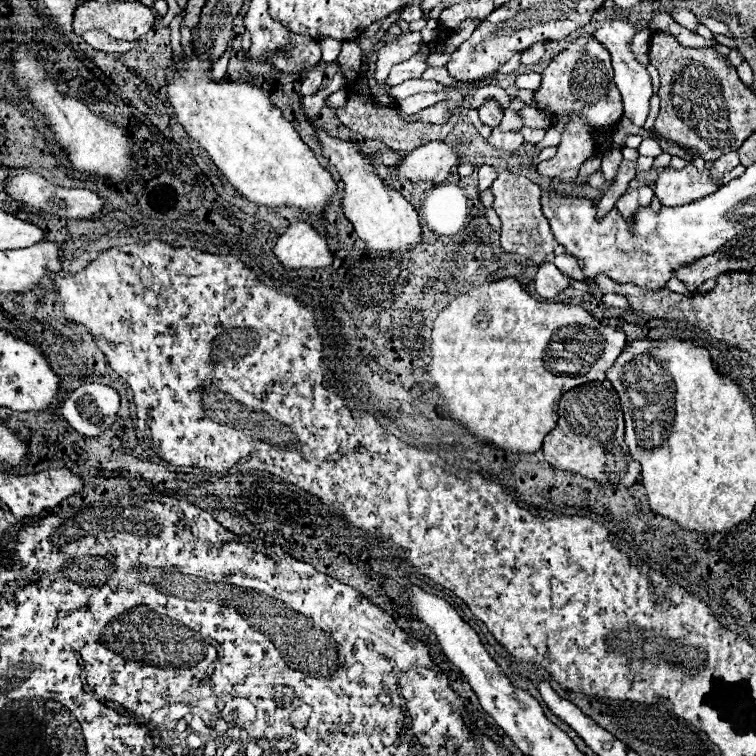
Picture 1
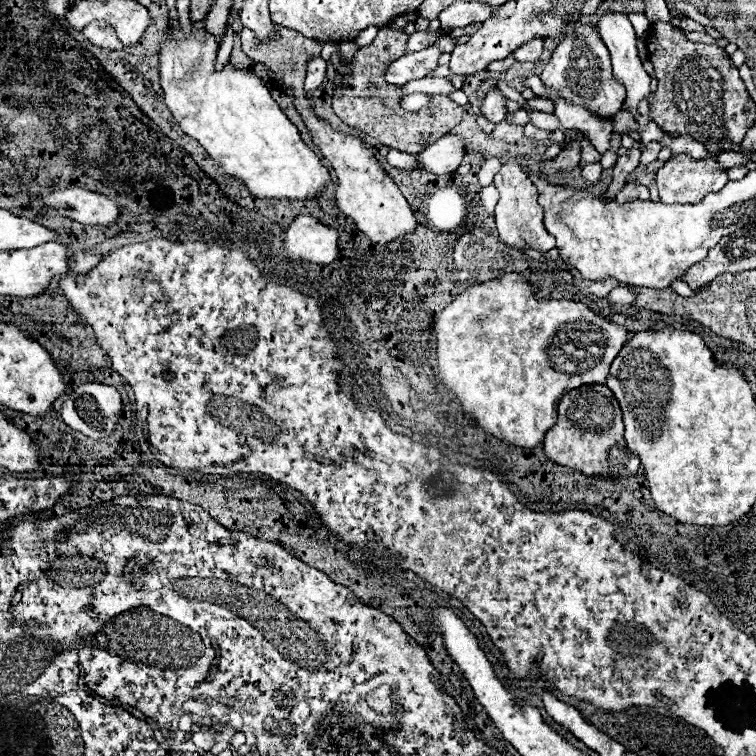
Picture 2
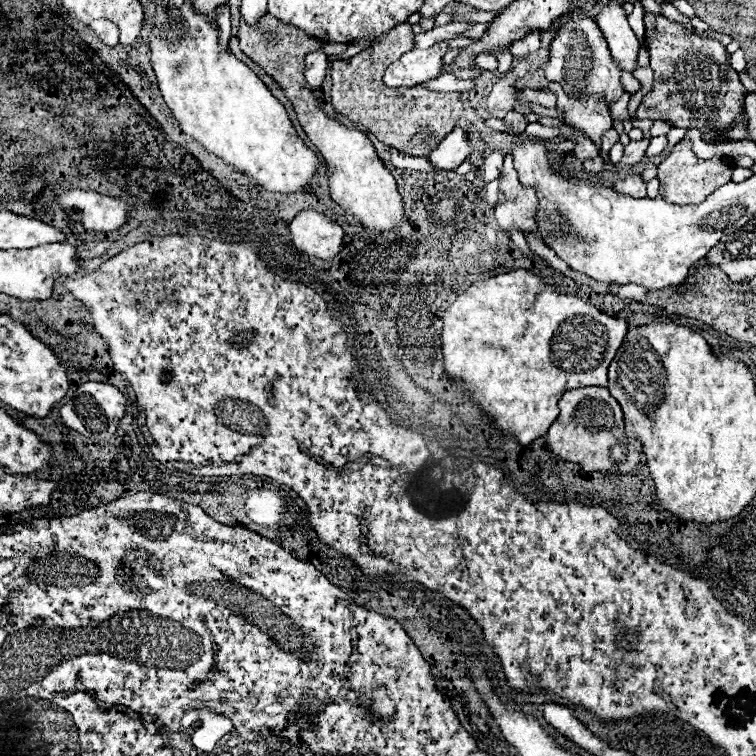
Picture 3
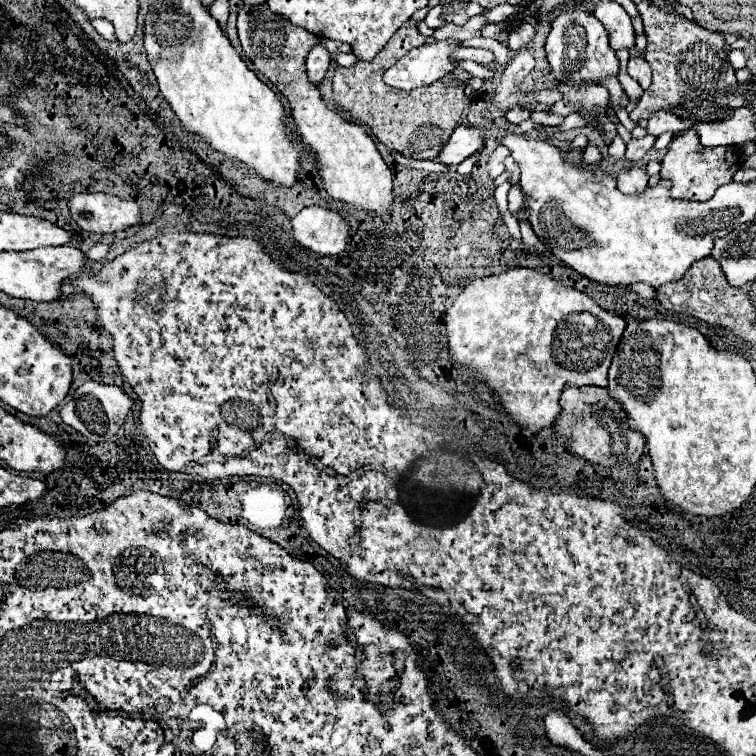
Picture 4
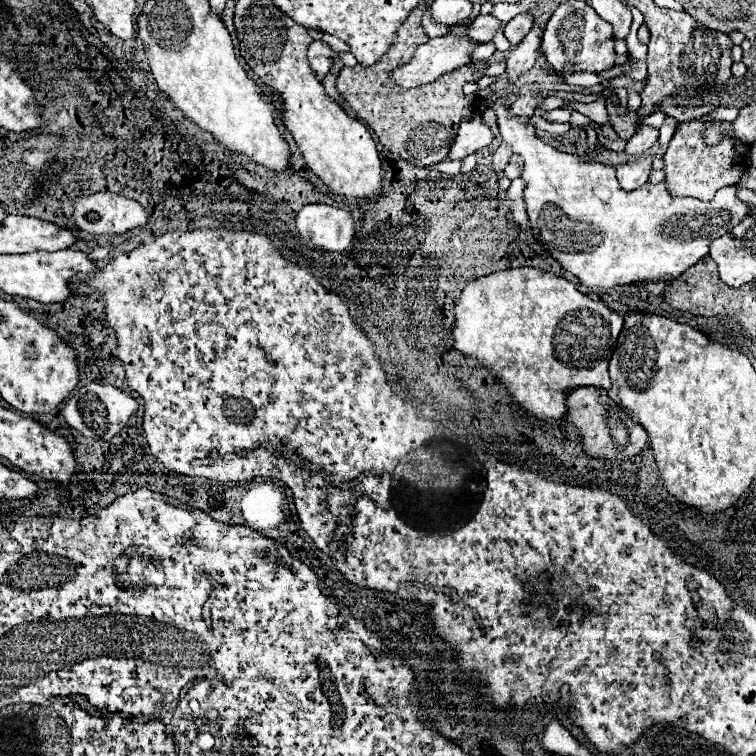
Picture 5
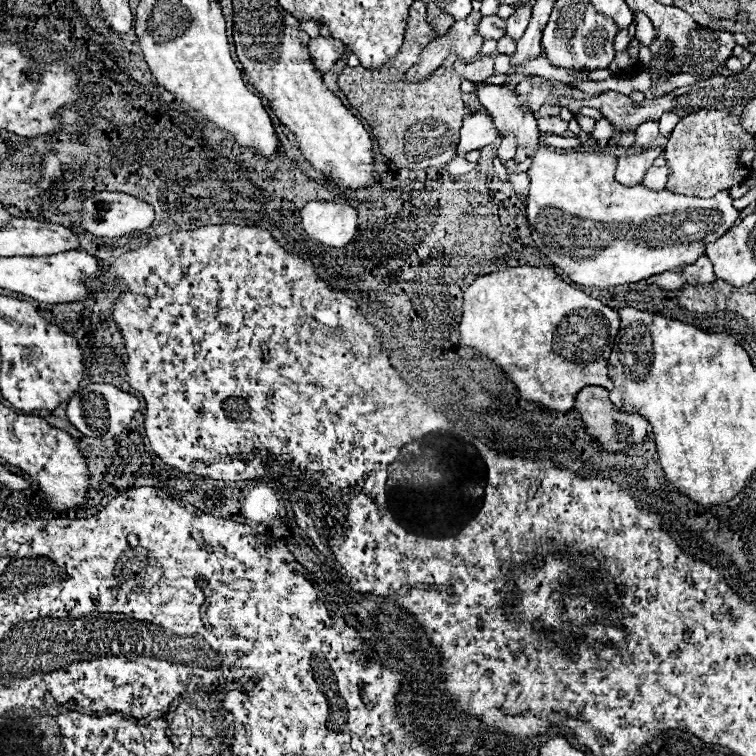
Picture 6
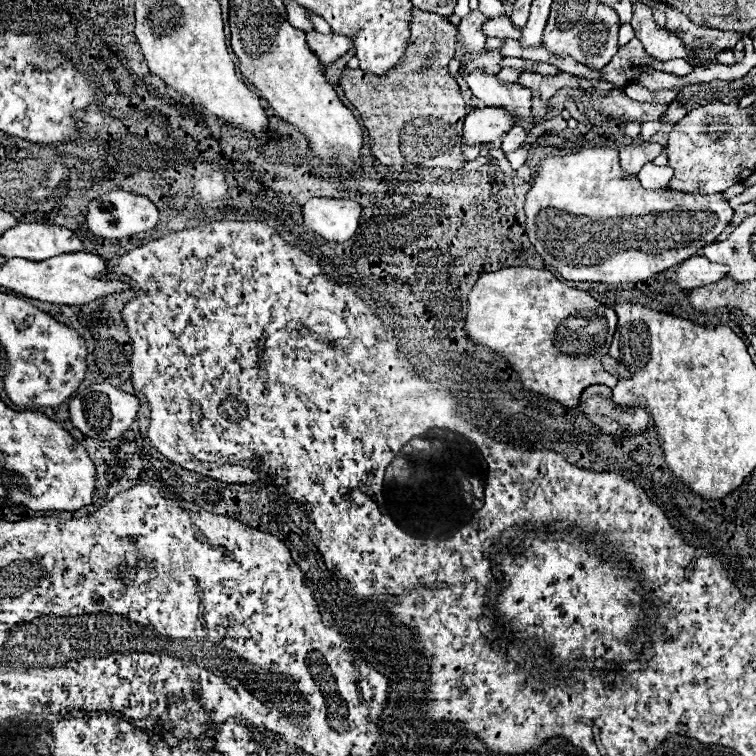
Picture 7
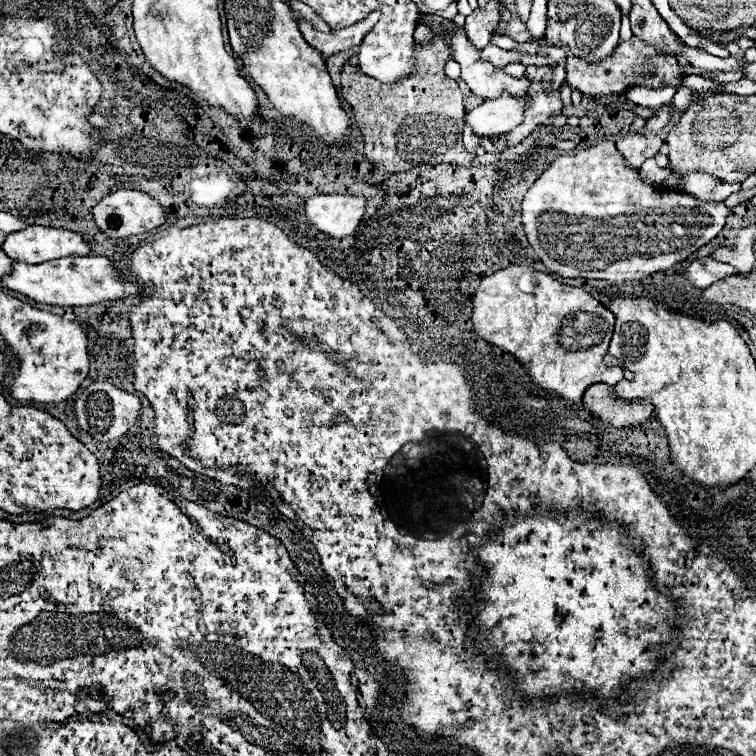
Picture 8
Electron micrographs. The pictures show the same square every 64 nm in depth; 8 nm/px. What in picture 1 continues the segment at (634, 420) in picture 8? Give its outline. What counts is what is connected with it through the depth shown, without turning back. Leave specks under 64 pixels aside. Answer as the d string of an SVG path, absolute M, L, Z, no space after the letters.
M608 380L580 384L568 390L558 404L558 424L544 438L544 458L550 466L580 474L602 486L630 488L640 478L640 464L630 458L624 444L624 416L620 398Z

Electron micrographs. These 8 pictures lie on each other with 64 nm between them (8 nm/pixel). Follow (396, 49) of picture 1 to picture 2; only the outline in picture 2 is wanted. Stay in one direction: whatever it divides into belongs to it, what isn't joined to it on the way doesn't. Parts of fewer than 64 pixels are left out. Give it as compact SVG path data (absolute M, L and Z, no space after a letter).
M438 30L438 32L432 32L432 34L430 32L414 32L414 34L410 34L410 38L406 42L406 52L404 54L412 54L412 50L424 50L448 32L450 30Z

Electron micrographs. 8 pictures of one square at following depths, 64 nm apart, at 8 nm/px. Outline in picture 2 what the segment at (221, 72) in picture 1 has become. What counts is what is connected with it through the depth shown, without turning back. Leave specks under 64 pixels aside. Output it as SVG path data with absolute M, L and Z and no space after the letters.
M228 24L217 53L216 70L221 70L229 62L233 49L234 35L234 31Z

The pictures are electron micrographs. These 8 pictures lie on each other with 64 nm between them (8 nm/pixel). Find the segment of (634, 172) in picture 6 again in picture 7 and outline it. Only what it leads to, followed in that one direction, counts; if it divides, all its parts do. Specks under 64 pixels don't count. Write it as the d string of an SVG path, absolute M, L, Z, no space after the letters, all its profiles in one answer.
M632 142L620 146L620 166L628 176L638 176L646 162L652 162L662 152L662 146L656 142Z

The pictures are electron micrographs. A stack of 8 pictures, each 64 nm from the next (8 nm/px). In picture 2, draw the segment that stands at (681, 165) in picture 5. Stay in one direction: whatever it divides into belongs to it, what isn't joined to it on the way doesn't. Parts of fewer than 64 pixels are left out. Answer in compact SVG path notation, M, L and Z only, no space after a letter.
M684 154L672 156L658 172L656 172L656 184L660 192L660 202L664 204L696 204L706 194L716 192L728 182L728 176L724 170L720 170L716 160L694 160Z

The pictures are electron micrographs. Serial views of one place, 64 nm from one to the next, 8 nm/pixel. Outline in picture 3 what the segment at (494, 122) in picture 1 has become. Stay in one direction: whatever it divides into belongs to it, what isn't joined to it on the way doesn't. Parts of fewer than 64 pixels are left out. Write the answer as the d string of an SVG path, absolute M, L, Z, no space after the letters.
M522 60L514 66L512 72L508 72L502 80L498 80L498 84L494 84L488 100L486 100L486 110L492 118L504 118L506 112L510 112L516 104L512 92L516 90L514 84L518 78L522 78L528 72L528 62Z

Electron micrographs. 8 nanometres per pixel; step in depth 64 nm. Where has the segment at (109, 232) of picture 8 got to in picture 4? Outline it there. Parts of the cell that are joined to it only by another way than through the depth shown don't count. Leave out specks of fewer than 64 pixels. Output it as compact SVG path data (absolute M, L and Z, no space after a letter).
M74 194L68 200L72 220L88 230L98 234L112 234L126 230L140 222L140 208L136 202L120 200L112 194Z

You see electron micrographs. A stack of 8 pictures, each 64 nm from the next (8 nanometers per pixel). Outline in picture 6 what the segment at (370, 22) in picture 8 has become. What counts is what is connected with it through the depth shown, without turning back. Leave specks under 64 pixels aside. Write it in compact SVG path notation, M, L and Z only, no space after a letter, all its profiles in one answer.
M318 36L318 38L310 40L308 50L310 50L310 58L312 58L312 64L316 66L316 70L324 74L334 66L334 62L342 56L342 52L346 52L346 46L342 40Z

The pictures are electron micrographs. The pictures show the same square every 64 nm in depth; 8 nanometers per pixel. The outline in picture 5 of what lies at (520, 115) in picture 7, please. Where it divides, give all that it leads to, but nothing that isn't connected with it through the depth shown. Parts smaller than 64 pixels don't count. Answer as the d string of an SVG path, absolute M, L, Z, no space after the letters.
M492 94L488 102L490 108L496 112L502 140L514 150L516 156L522 156L524 160L524 202L534 240L542 244L546 252L550 252L550 256L558 260L570 274L574 274L584 286L614 288L642 280L674 280L682 272L686 272L686 268L694 266L708 254L710 242L714 238L728 234L736 224L740 224L752 214L750 204L738 198L736 184L720 188L710 202L702 202L696 198L674 198L666 190L666 182L646 184L634 192L626 192L620 188L614 168L604 166L600 162L592 162L586 156L558 152L550 144L536 138L534 126L528 124L528 118L510 116L508 106L500 102L498 94Z

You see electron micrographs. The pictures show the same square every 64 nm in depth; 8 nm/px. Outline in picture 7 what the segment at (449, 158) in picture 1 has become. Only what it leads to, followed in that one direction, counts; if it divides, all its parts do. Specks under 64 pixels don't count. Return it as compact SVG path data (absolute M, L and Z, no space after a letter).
M480 108L466 116L464 120L464 142L468 146L490 144L514 126L512 116L502 108Z

